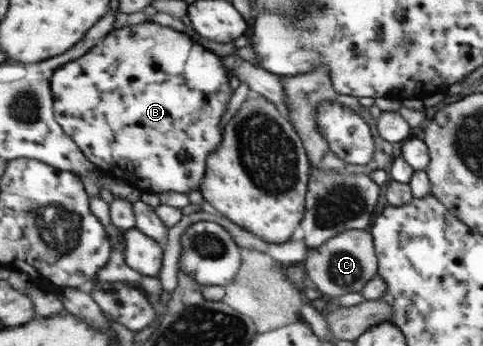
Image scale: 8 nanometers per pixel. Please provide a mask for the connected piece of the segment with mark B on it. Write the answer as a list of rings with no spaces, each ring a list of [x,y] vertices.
[[[147,20],[138,25],[112,30],[105,37],[105,40],[92,47],[83,57],[75,61],[69,61],[55,71],[51,78],[51,85],[54,92],[56,120],[74,138],[75,143],[99,167],[102,173],[109,174],[132,186],[141,187],[143,191],[155,194],[163,193],[163,191],[176,191],[188,195],[194,189],[201,190],[202,181],[207,174],[208,157],[218,150],[223,141],[224,126],[221,125],[221,119],[227,113],[227,109],[231,105],[231,99],[233,99],[233,89],[229,85],[228,69],[221,56],[216,55],[200,42],[195,41],[187,33],[181,33],[181,31],[175,31],[173,27],[165,27],[165,25]]]

